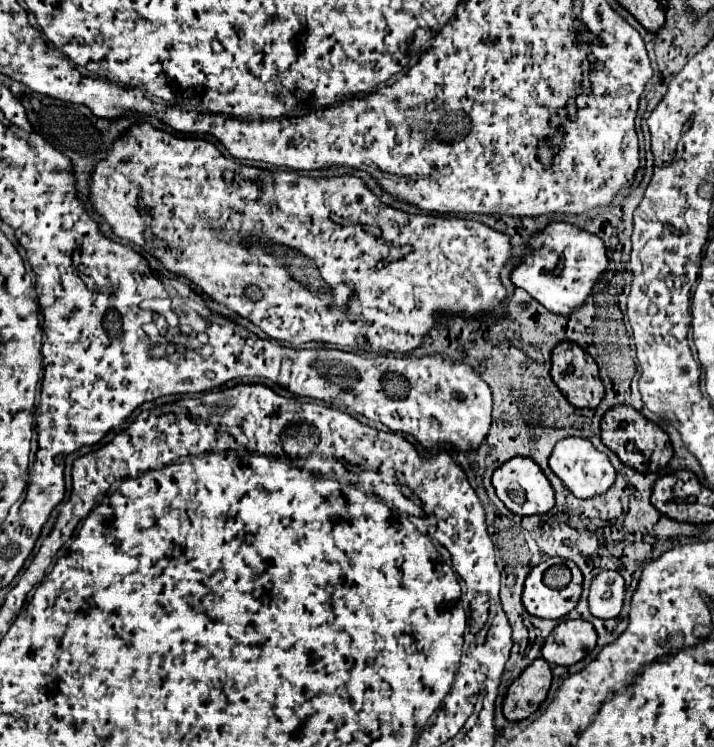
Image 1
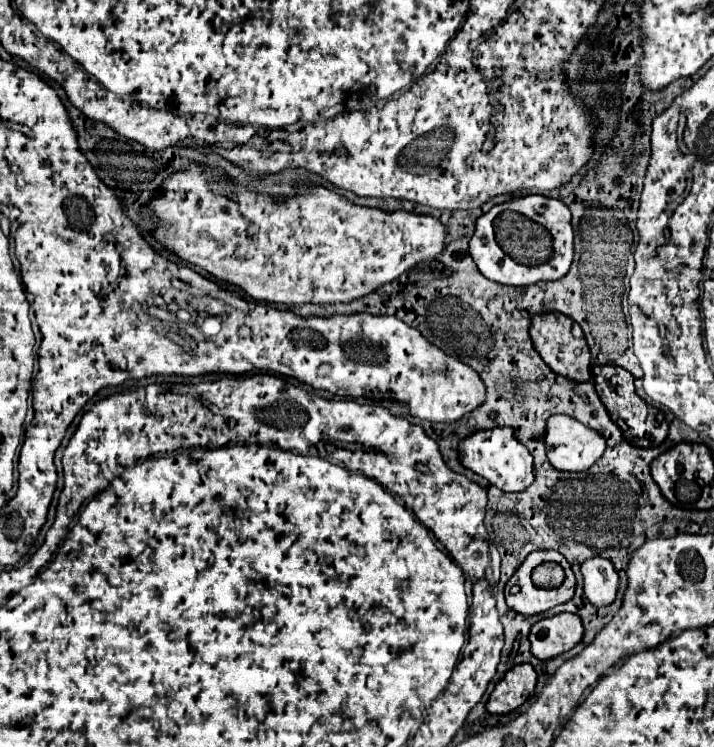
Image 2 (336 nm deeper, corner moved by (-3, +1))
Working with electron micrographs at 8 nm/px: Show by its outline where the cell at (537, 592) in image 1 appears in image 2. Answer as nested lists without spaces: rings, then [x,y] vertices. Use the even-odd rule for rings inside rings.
[[[535,550],[535,552],[531,552],[531,554],[525,558],[525,562],[513,572],[513,576],[509,578],[509,582],[507,582],[507,586],[505,586],[505,602],[507,602],[507,606],[509,606],[511,610],[523,614],[523,616],[541,614],[541,612],[549,610],[549,608],[553,608],[553,606],[557,606],[557,604],[563,604],[563,602],[571,600],[573,594],[575,594],[575,574],[573,574],[573,570],[571,570],[571,564],[565,560],[565,556],[561,556],[557,550]],[[543,560],[545,560],[545,562],[557,562],[557,564],[565,570],[565,582],[563,582],[559,588],[543,590],[543,588],[537,588],[537,586],[531,582],[531,572],[533,572],[533,568],[535,568],[537,564],[541,564]]]

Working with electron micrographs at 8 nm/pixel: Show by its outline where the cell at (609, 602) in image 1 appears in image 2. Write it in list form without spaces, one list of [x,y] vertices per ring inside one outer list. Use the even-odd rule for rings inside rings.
[[[601,556],[589,558],[581,564],[581,574],[585,596],[593,606],[609,606],[615,600],[619,576],[609,560]]]

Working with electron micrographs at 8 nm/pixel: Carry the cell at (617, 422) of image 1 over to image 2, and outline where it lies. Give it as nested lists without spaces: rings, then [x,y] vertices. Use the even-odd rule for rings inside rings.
[[[593,366],[593,384],[595,390],[603,402],[603,406],[607,408],[611,420],[621,428],[625,440],[633,446],[641,446],[641,448],[653,448],[659,446],[665,438],[667,438],[667,420],[663,416],[663,412],[655,406],[649,406],[645,400],[641,400],[635,392],[633,386],[633,374],[627,372],[625,368],[619,366]]]

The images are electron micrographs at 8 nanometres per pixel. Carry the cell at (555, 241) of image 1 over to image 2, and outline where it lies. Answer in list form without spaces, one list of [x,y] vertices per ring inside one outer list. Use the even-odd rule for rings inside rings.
[[[529,194],[497,204],[479,216],[469,254],[485,278],[509,286],[529,286],[567,274],[573,258],[573,236],[571,212],[561,200]]]

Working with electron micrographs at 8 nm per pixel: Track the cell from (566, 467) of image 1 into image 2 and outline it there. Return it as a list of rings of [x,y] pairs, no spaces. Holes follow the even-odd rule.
[[[555,414],[547,420],[545,446],[549,462],[557,470],[581,472],[603,456],[605,438],[571,416]]]

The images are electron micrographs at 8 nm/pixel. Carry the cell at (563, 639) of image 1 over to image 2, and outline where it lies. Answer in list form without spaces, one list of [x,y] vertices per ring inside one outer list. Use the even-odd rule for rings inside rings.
[[[555,614],[533,624],[529,630],[531,654],[539,660],[555,658],[561,652],[571,650],[583,638],[583,624],[577,614]]]

